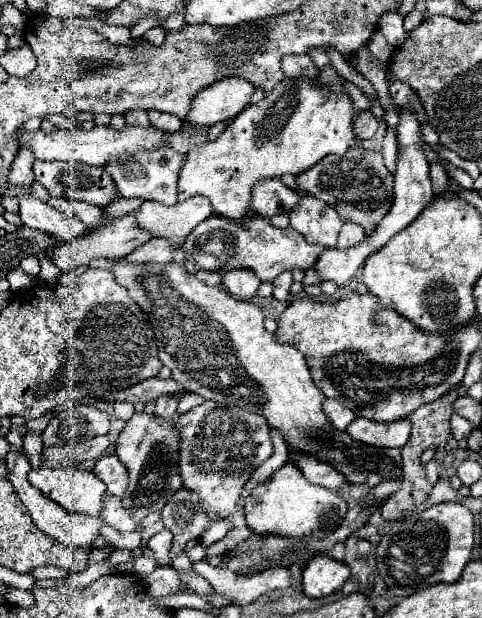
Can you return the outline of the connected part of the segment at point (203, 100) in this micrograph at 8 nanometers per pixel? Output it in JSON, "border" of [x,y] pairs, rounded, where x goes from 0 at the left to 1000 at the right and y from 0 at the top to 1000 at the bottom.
{"border":[[[463,126],[429,139],[400,159],[405,165],[384,194],[425,204],[483,194],[517,168],[525,146],[529,142],[508,126]]]}

